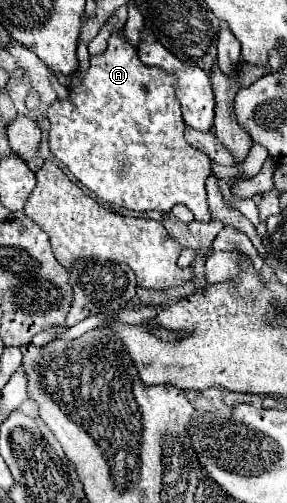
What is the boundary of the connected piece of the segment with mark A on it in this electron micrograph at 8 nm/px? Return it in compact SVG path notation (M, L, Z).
M123 30L113 31L108 39L108 46L106 51L98 57L90 57L90 67L86 71L76 71L76 77L80 79L78 85L72 85L68 87L70 95L66 99L56 99L50 109L48 109L48 119L52 123L52 129L50 129L50 149L52 153L74 173L74 177L84 185L88 187L98 199L102 199L104 203L112 205L112 207L126 207L126 209L132 209L132 211L170 211L176 203L184 203L192 209L196 221L210 221L210 211L208 211L208 201L206 201L206 189L204 189L204 181L206 177L212 173L212 161L200 151L200 149L194 149L186 139L184 139L184 121L182 121L182 115L180 115L180 105L178 105L178 99L176 99L175 84L176 80L173 75L168 73L162 73L160 69L154 69L154 67L146 67L140 57L138 57L138 49L134 45L128 43L128 39L124 37Z

